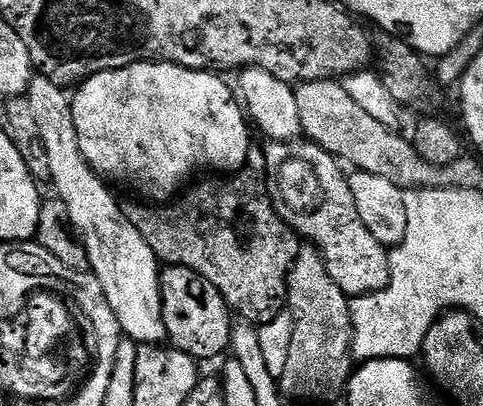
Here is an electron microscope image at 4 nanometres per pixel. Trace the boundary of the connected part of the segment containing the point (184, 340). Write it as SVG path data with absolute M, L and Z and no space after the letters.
M166 265L161 270L159 291L162 292L163 321L169 344L205 363L209 357L218 357L230 347L232 310L224 295L204 279L183 265Z

